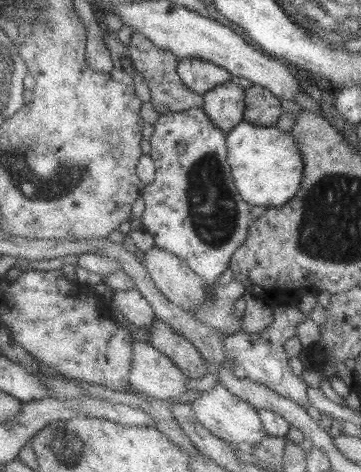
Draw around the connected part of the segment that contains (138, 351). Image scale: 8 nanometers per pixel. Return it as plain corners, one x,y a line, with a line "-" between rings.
133,339
132,346
129,382
134,390
160,399
175,399
187,391
187,376
171,358
151,343

